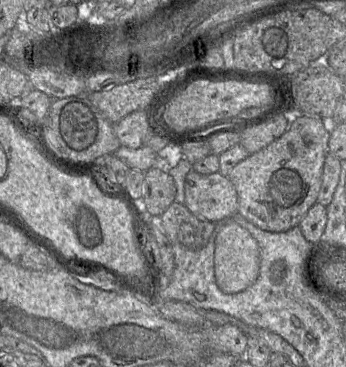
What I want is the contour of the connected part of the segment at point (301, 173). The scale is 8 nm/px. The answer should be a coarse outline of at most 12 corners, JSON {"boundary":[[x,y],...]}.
{"boundary":[[292,115],[227,177],[237,212],[280,233],[317,203],[328,121]]}

